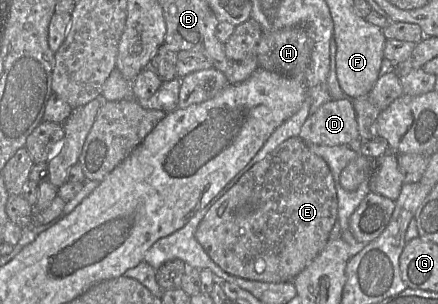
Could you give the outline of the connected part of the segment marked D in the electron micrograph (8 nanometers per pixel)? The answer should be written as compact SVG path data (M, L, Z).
M347 99L323 103L306 119L299 137L318 146L345 146L361 139L352 103Z

